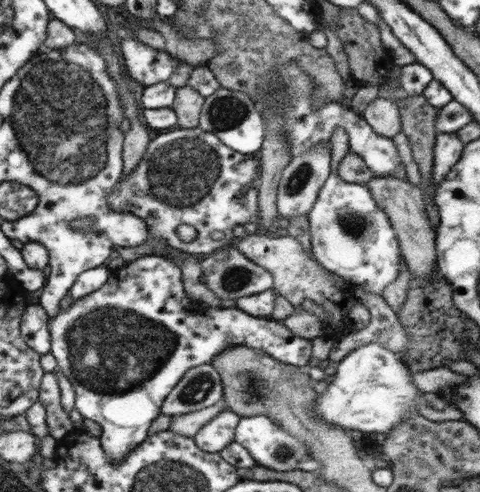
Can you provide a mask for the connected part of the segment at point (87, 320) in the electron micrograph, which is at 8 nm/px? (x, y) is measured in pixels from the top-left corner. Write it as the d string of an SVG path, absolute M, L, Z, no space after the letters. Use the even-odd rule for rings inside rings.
M159 255L142 256L134 261L128 262L123 267L117 268L116 271L111 273L109 282L107 282L105 286L90 295L84 296L84 298L74 300L71 306L66 310L61 310L60 308L57 316L49 319L48 325L51 337L50 353L56 358L62 373L71 381L76 397L75 408L84 419L89 419L101 426L102 434L98 438L102 441L103 451L107 453L107 459L109 459L111 463L119 464L121 464L121 461L123 461L131 451L137 449L137 447L150 436L150 428L154 425L154 421L162 415L161 406L163 406L163 402L165 402L171 390L175 389L175 386L177 386L181 378L183 378L183 375L190 368L195 368L200 364L211 364L212 360L222 354L224 350L228 350L230 346L244 346L251 350L266 352L275 360L283 361L285 364L291 364L305 369L310 362L312 349L311 339L304 339L303 337L297 336L290 328L280 324L279 321L273 318L251 316L239 310L237 307L214 309L208 306L205 310L201 310L201 306L199 306L197 302L191 302L191 300L187 298L187 294L185 294L185 290L183 290L183 282L181 282L181 270L179 270L171 260L159 258Z

